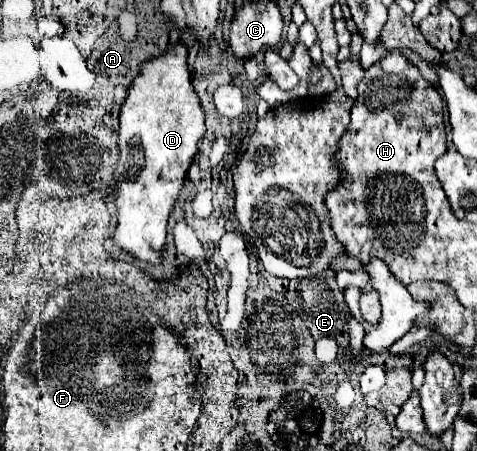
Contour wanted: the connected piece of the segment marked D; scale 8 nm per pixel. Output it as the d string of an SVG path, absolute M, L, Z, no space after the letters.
M168 43L166 51L158 57L150 57L140 65L136 79L132 81L126 101L120 111L120 161L114 173L118 195L118 227L114 233L116 245L130 255L158 263L164 253L166 243L166 223L174 209L174 201L182 191L184 177L192 163L192 157L198 153L198 143L202 141L206 127L204 127L204 109L196 91L192 89L192 77L188 71L188 49L184 43Z

